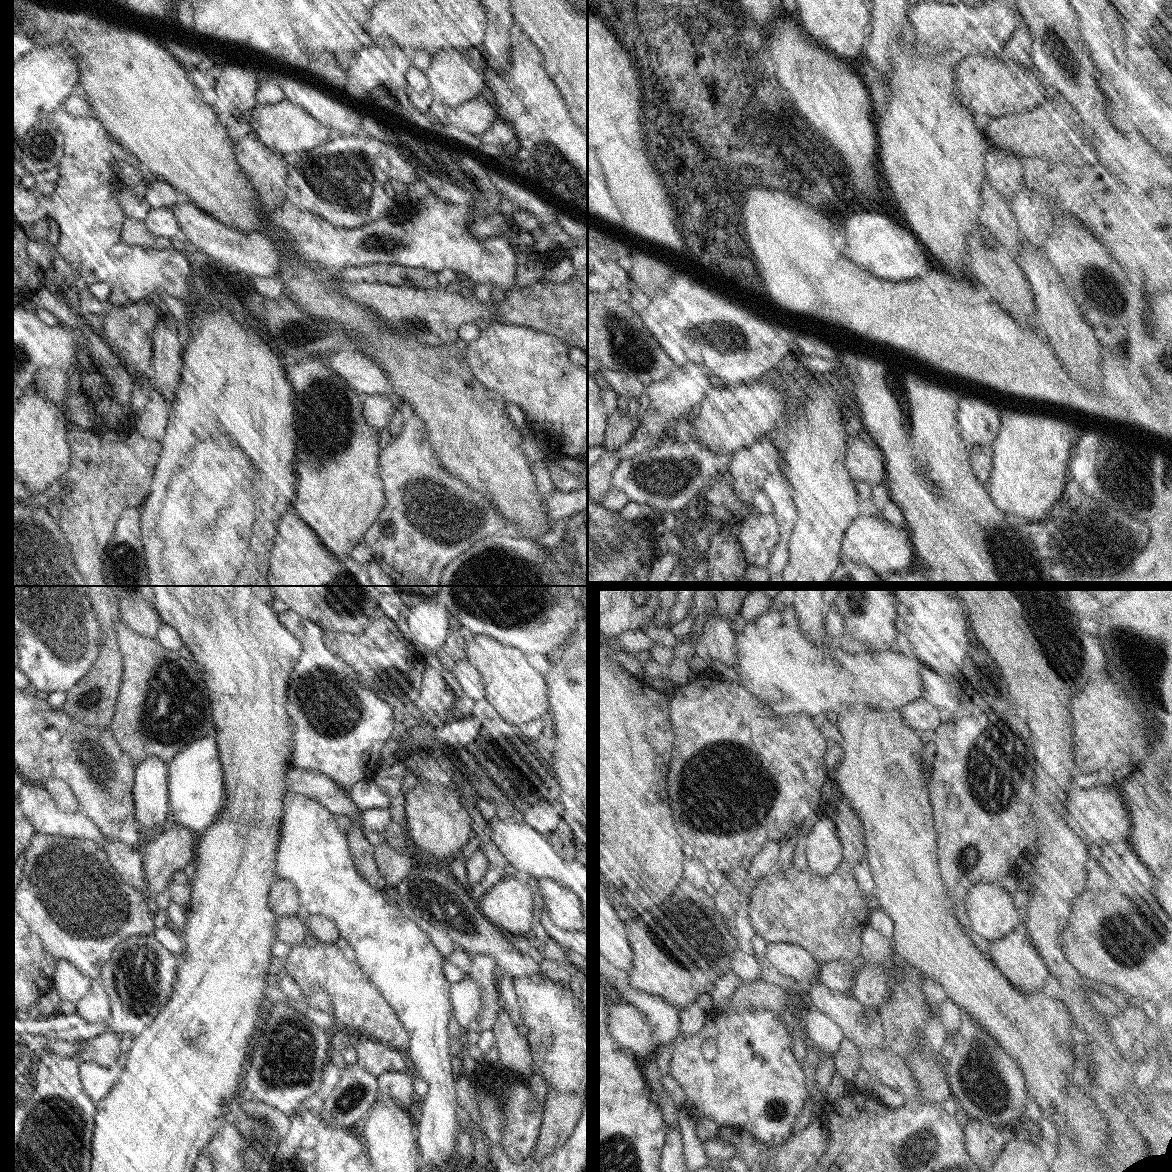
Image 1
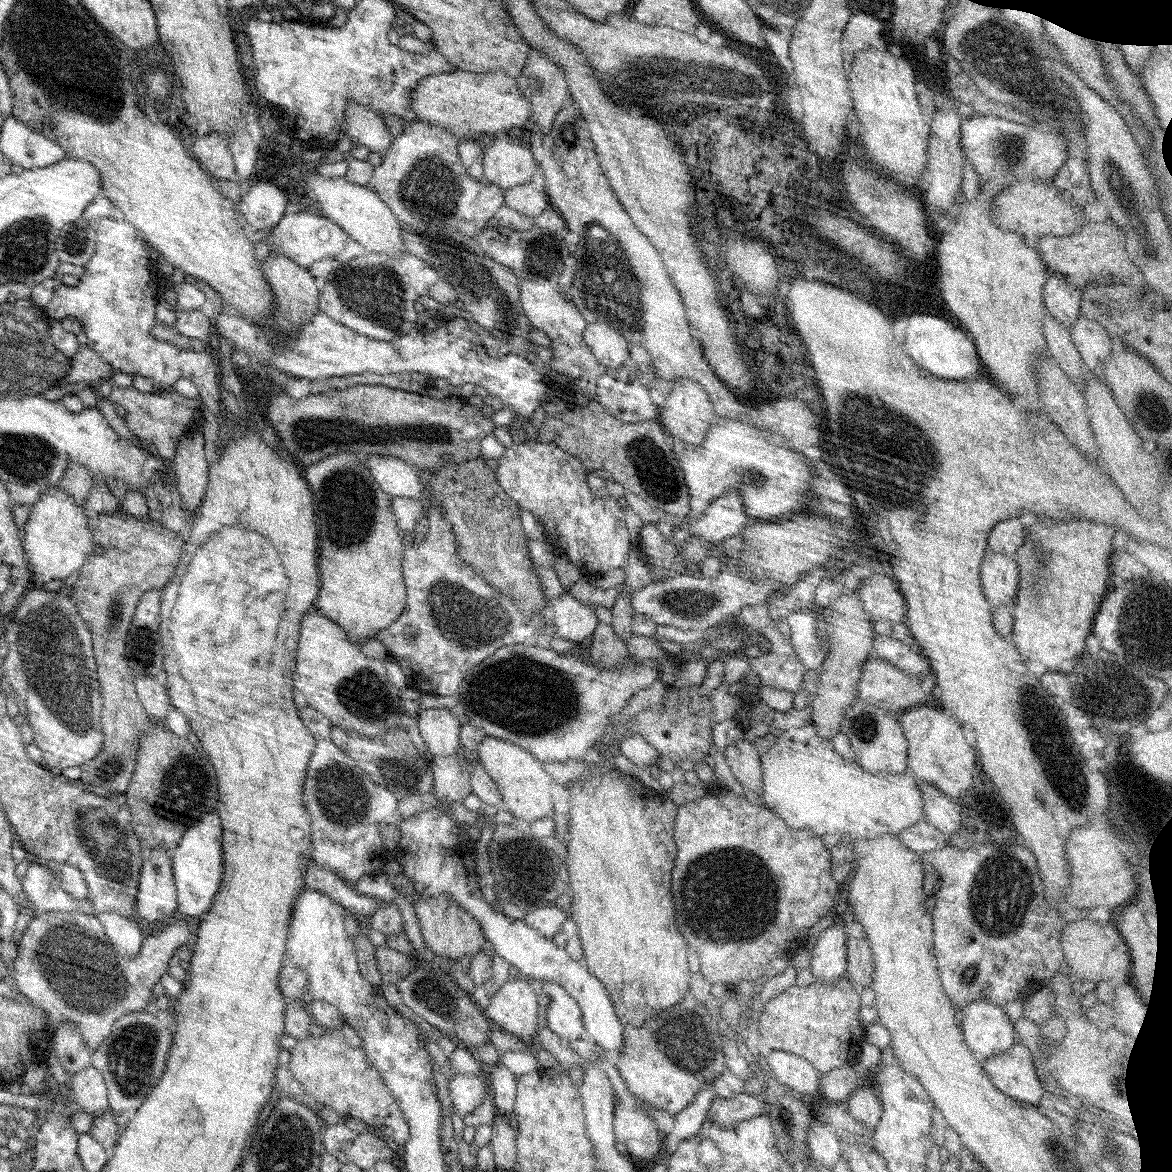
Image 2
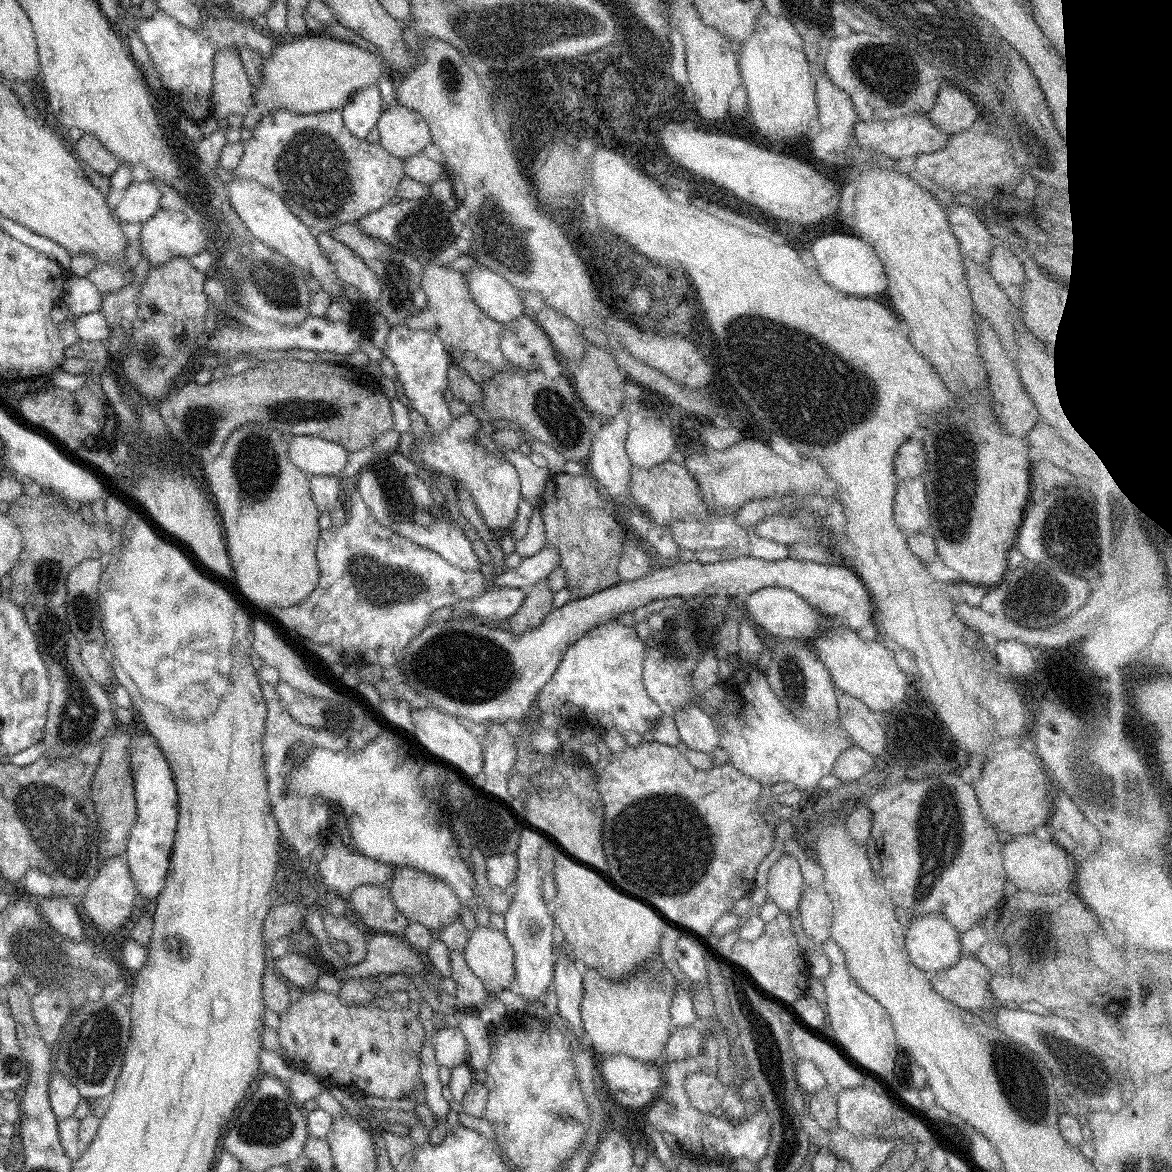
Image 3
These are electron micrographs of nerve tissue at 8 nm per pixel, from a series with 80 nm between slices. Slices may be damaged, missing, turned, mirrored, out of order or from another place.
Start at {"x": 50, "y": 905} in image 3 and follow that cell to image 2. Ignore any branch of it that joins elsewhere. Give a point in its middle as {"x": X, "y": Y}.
{"x": 125, "y": 935}

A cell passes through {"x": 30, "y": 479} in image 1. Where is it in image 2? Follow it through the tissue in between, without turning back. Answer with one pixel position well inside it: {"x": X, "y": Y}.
{"x": 58, "y": 541}

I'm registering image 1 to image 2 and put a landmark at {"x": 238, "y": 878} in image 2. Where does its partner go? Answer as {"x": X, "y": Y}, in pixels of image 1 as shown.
{"x": 231, "y": 792}

